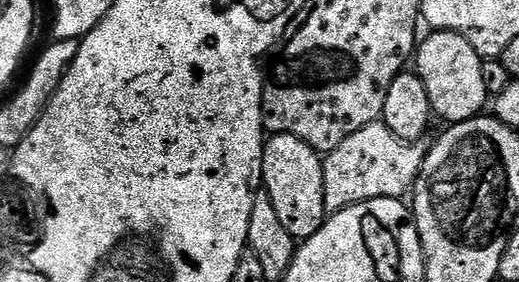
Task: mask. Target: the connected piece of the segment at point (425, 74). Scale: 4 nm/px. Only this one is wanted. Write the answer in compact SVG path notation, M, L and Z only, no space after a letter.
M432 31L427 34L429 37L419 42L414 53L414 72L426 83L426 95L430 95L433 114L440 117L444 123L455 123L458 121L469 121L471 117L481 116L485 112L490 101L490 94L486 87L486 79L482 75L484 61L474 51L474 47L462 35L447 31Z

